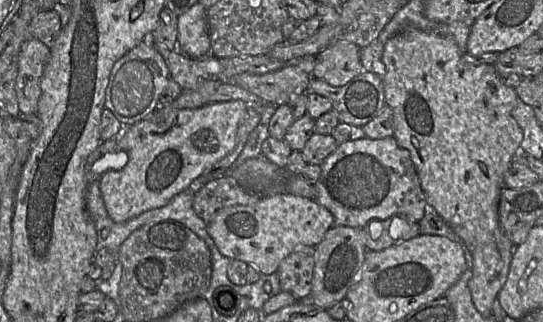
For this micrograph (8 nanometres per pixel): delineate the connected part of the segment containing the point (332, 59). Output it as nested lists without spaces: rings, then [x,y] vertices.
[[[339,41],[316,55],[313,78],[322,79],[331,86],[341,87],[364,71],[360,58],[360,47],[349,41]]]

